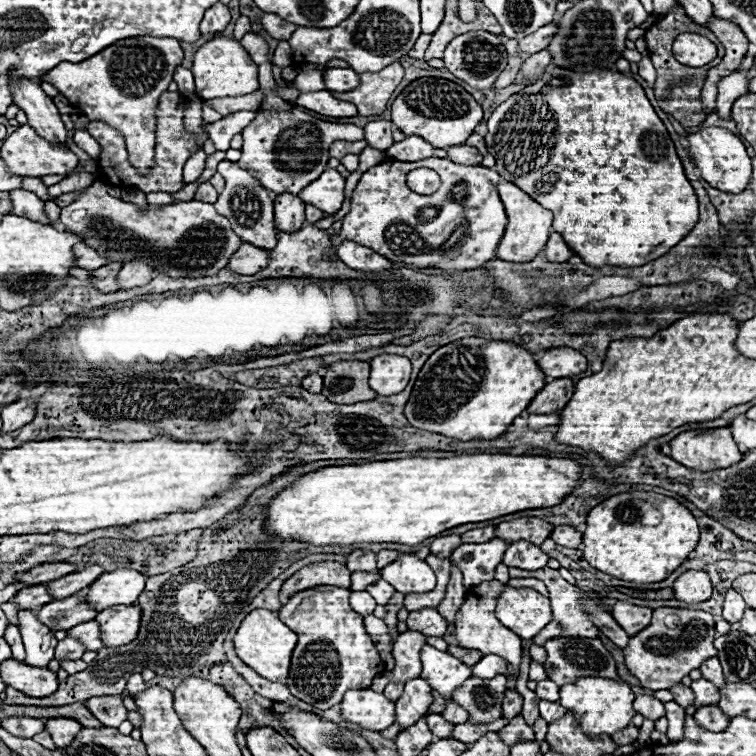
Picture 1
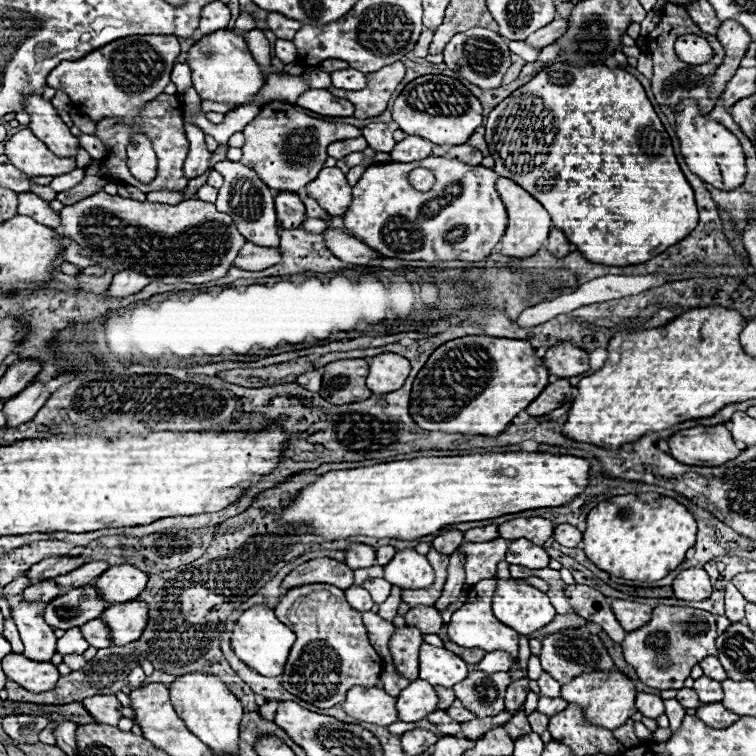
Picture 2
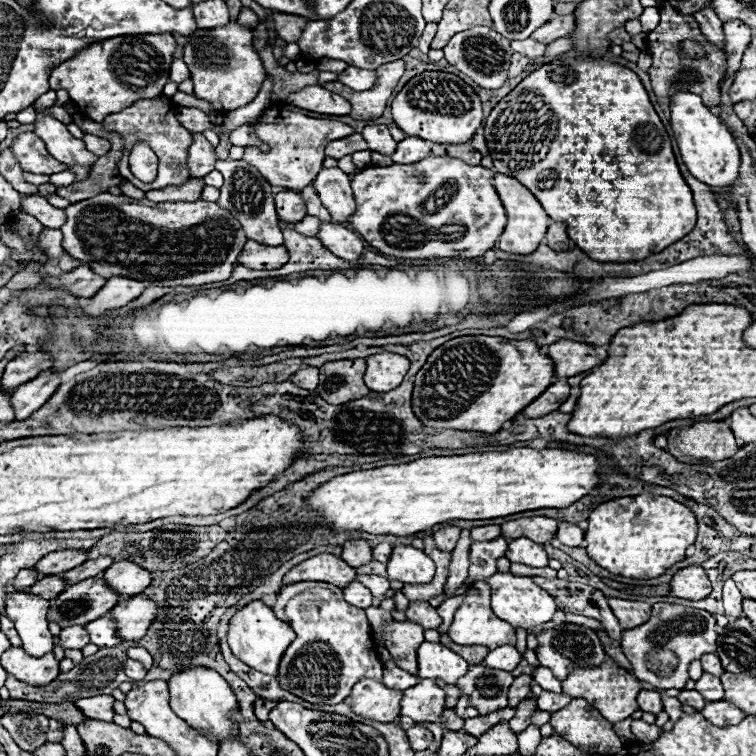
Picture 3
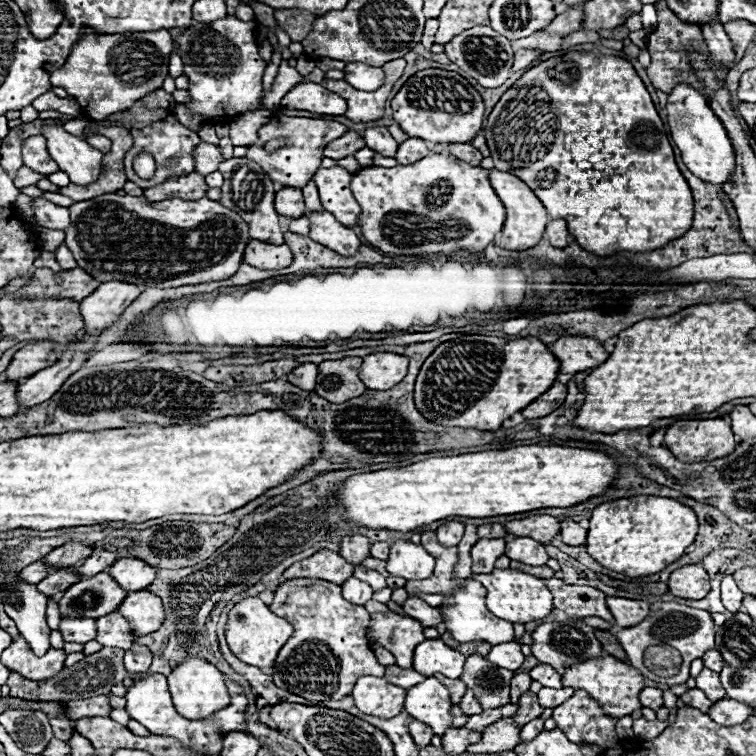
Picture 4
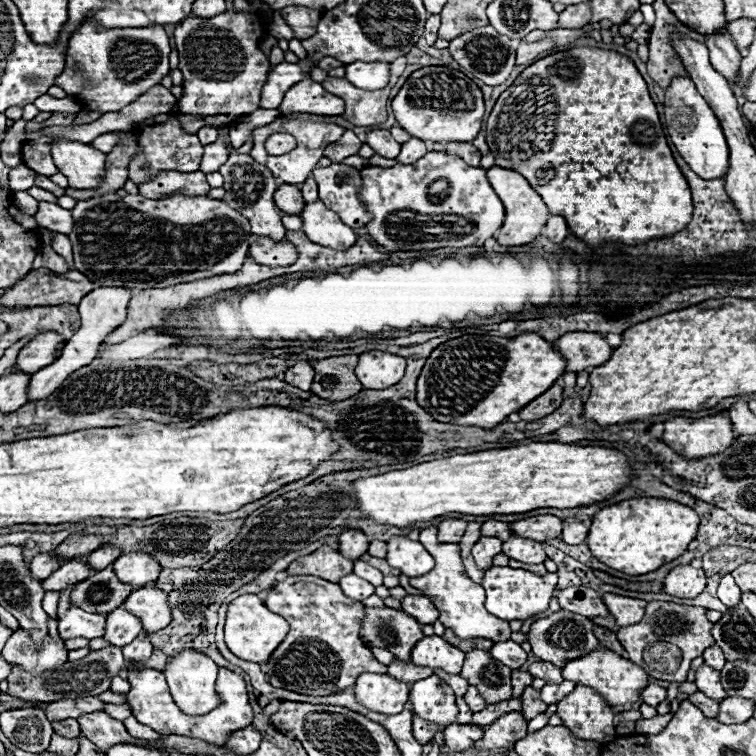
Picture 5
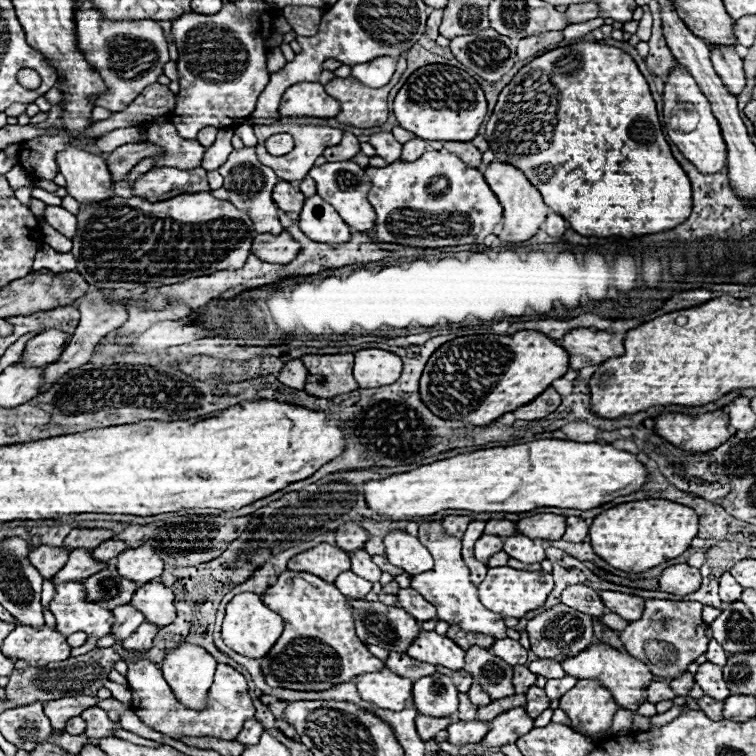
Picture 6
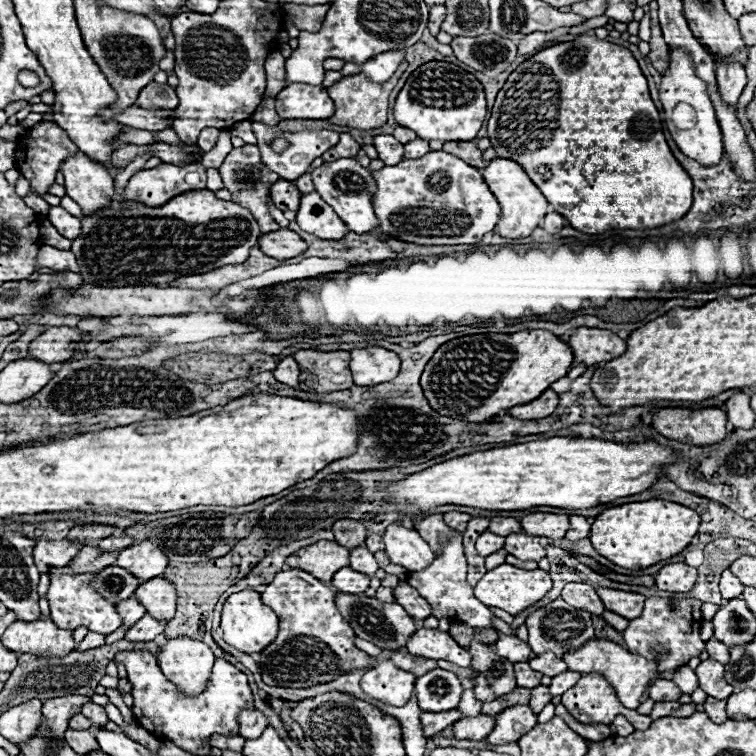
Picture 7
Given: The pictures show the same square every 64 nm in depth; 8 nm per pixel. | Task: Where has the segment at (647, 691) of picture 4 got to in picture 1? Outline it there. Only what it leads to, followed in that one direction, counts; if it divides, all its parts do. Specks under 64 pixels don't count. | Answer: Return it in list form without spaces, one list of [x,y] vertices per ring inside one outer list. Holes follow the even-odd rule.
[[[636,696],[634,700],[634,710],[638,714],[642,714],[648,720],[660,720],[666,712],[664,712],[664,704],[660,700],[656,700],[654,696]]]

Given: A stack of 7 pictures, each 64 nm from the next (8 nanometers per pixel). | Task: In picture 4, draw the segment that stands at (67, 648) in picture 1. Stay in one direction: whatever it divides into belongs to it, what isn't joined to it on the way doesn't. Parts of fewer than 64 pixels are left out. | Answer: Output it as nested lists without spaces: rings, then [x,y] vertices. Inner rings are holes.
[[[62,618],[60,622],[60,634],[64,642],[76,642],[86,644],[96,636],[94,618]]]

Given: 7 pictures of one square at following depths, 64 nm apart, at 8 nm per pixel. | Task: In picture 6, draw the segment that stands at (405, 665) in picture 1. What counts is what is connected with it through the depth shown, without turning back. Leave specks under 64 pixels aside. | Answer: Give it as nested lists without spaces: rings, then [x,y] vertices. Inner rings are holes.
[[[350,600],[350,604],[352,604],[354,616],[356,616],[358,638],[366,644],[376,644],[388,652],[406,654],[408,646],[418,638],[418,634],[422,630],[418,626],[418,622],[410,614],[400,610],[398,606],[386,606],[382,602],[366,602],[366,600]]]

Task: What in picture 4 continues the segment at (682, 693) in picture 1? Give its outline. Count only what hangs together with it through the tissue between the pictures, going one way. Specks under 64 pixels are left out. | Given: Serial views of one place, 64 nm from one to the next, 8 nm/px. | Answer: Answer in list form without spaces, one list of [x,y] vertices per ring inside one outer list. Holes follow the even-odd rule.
[[[696,688],[684,692],[684,694],[680,696],[680,700],[682,700],[684,704],[688,704],[688,706],[696,706],[698,710],[704,710],[704,712],[708,712],[710,706],[712,706],[712,702],[710,702],[700,690],[696,690]]]

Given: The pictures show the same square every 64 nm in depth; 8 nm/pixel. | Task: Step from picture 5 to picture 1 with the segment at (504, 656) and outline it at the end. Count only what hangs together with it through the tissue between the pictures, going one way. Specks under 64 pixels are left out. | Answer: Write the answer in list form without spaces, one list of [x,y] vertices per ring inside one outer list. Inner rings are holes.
[[[488,654],[476,666],[472,666],[472,676],[488,680],[488,678],[494,678],[498,674],[504,674],[506,672],[506,666],[508,666],[508,662],[504,658],[494,656],[494,654]]]

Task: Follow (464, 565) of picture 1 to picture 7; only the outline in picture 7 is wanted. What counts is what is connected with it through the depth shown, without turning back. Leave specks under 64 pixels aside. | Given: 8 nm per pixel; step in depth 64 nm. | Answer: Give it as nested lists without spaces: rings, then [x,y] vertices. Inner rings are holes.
[[[484,532],[484,534],[480,534],[480,538],[476,540],[476,550],[478,550],[478,554],[484,556],[484,558],[490,556],[490,554],[494,554],[494,552],[500,550],[500,548],[504,548],[504,538],[498,536],[498,534]]]

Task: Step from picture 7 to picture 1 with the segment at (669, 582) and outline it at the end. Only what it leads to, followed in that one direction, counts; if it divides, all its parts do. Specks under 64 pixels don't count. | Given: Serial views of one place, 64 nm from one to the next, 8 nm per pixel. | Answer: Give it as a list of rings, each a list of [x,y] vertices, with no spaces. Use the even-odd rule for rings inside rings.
[[[688,570],[688,572],[684,572],[674,582],[672,588],[674,588],[676,600],[690,602],[690,604],[704,602],[704,600],[712,598],[712,584],[710,584],[710,578],[708,578],[708,574],[704,570]]]

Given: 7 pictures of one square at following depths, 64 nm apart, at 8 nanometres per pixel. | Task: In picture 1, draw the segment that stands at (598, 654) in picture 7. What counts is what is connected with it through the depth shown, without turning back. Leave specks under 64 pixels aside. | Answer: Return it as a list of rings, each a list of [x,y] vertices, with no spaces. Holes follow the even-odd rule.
[[[580,678],[576,684],[570,686],[560,686],[560,704],[574,712],[580,728],[584,734],[594,736],[594,734],[614,734],[624,730],[630,720],[634,718],[634,694],[628,684],[616,682],[610,678]]]

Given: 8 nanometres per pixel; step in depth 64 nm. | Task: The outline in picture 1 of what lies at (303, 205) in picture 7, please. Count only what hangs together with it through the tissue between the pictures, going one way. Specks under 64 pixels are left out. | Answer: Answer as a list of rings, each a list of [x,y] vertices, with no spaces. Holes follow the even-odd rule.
[[[348,240],[338,246],[336,254],[348,268],[354,268],[354,270],[360,270],[360,272],[382,274],[382,272],[388,272],[388,270],[394,268],[388,258],[376,254],[374,250],[370,250],[366,246],[360,246],[360,244],[348,242]]]

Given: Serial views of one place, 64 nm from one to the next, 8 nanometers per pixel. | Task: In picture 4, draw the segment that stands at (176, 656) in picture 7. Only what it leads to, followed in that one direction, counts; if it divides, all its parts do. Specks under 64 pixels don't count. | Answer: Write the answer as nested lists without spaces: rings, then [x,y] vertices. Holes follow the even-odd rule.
[[[192,658],[192,660],[176,666],[172,670],[172,674],[168,676],[168,686],[170,686],[172,704],[174,704],[176,712],[184,718],[190,718],[190,720],[210,718],[212,714],[216,714],[216,710],[230,706],[230,694],[224,684],[222,672],[216,666],[212,666],[204,660],[198,660],[198,658]]]

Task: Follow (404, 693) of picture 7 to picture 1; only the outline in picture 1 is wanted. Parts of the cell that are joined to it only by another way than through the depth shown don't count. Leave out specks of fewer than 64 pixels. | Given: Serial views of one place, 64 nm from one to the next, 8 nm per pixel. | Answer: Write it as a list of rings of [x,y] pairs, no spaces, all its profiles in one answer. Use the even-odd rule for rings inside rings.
[[[370,688],[348,690],[340,702],[340,714],[346,722],[380,732],[394,724],[394,702]]]

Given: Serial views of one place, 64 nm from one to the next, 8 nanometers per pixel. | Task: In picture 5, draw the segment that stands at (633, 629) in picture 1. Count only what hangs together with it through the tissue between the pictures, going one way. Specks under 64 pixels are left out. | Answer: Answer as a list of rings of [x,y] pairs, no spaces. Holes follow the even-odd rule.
[[[604,594],[604,604],[608,606],[610,614],[616,618],[618,626],[630,626],[644,618],[646,602],[636,598],[626,598],[618,594]]]

